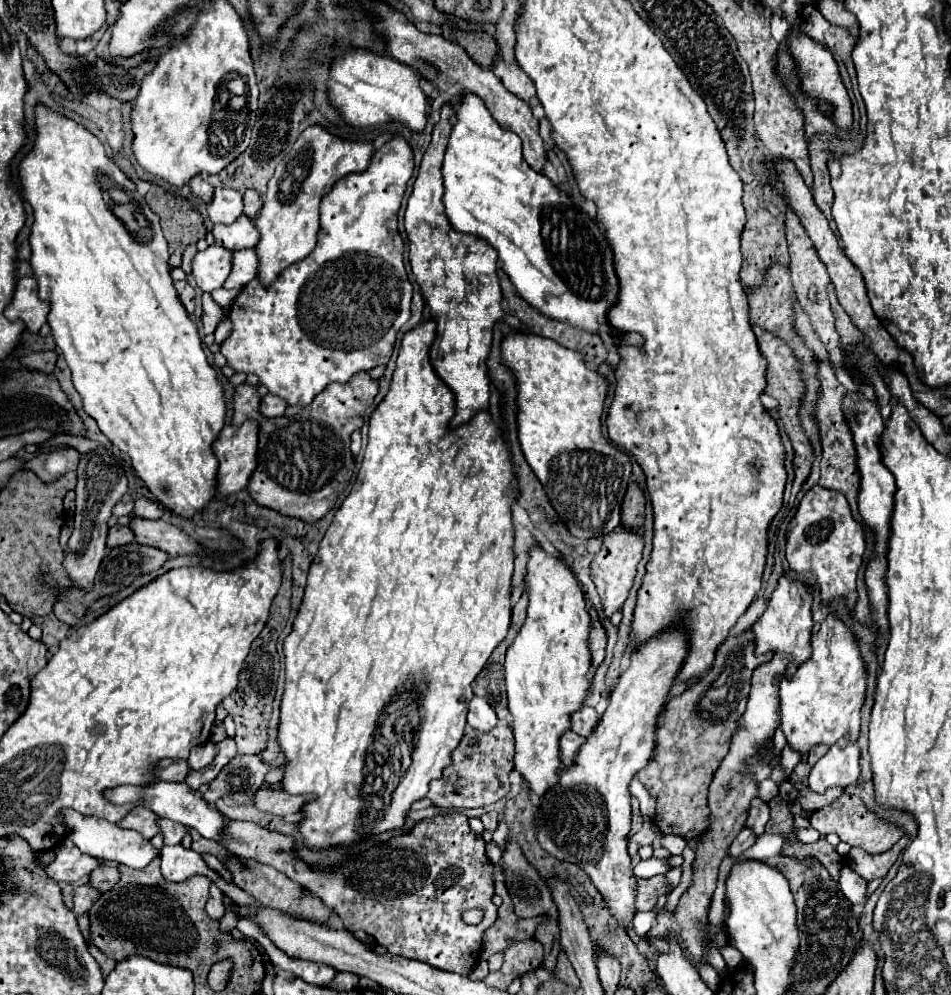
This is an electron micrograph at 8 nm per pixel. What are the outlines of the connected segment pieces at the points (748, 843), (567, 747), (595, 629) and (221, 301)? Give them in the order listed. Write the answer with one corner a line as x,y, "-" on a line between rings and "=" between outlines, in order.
744,828
732,842
728,854
732,857
739,857
741,853
751,847
757,839
757,836
748,828
=
566,731
560,737
560,763
562,763
562,767
572,765
574,755
576,755
578,747
582,745
582,741
584,741
584,737
580,737
580,735
572,733
572,731
=
590,609
590,655
592,655
592,669
596,669
604,661
604,649
606,649
606,635
602,625
598,623
598,615
594,609
=
224,287
212,291
212,299
214,299
222,309
228,309
230,303
236,299
236,295
238,295
238,291
228,291
228,289
224,289

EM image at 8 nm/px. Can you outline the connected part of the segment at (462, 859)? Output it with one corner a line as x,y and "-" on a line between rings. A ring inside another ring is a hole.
440,813
434,819
420,821
410,833
398,835
382,845
352,845
352,847
338,847
332,853
332,873
314,873
310,871
294,853
292,845
294,839
268,831
264,827
258,827
256,823
248,821
228,821
228,827
224,827
224,839
218,843
230,851
236,857
256,859
260,863
266,863
284,875
288,875
292,881
300,883
304,889
312,891
316,897
320,897
330,909
334,909
340,919
344,921
344,927
354,931
366,931
372,935
378,945
382,945
392,955
404,955
408,959
418,959
424,963
430,963
436,969
452,971
458,975
470,975
472,967
476,965
480,951
482,951
482,937
488,927
494,925
498,917
498,909
492,903
494,895
494,879
492,879
492,861
486,857
486,843
482,835
476,835
470,825
468,817
462,813
-
470,909
480,909
484,913
484,919
478,925
468,925
462,921
462,913

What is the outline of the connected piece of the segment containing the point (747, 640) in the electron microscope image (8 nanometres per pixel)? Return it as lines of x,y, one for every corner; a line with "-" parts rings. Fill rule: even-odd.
748,629
736,639
728,639
720,645
716,661
708,675
698,679
682,695
672,697
664,709
656,727
654,757
644,769
636,773
636,779
656,799
656,817
660,819
660,831
664,835
680,835
686,843
696,837
708,819
708,787
714,779
714,771
720,767
728,753
736,721
742,717
750,691
752,671
764,663
766,657
754,655
754,637
-
694,809
702,809
702,817
694,815

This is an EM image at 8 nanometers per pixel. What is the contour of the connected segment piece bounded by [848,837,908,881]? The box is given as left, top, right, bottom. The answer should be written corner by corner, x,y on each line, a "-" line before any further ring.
902,837
894,847
890,847
888,851
884,851
880,855
868,855
862,849
854,847
854,849
850,849
850,863
848,865
864,881
872,881
872,879
878,879
878,877
882,879
882,877
886,877
888,869
898,859
898,855
906,847
906,843
908,843
908,837

